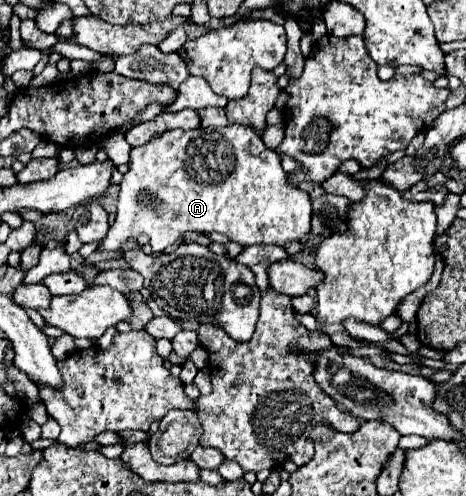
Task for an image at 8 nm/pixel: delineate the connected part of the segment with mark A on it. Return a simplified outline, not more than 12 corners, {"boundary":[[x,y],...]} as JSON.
{"boundary":[[250,126],[132,148],[98,252],[188,230],[304,240],[310,196]]}

